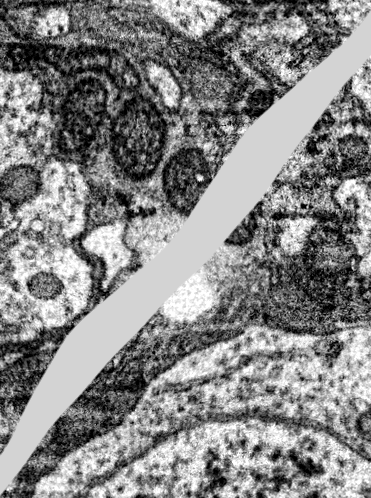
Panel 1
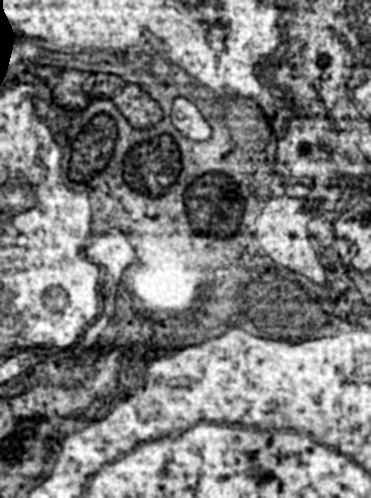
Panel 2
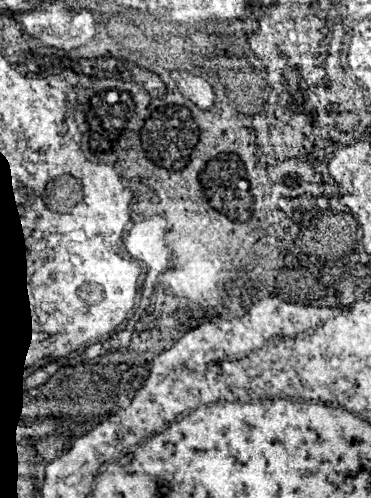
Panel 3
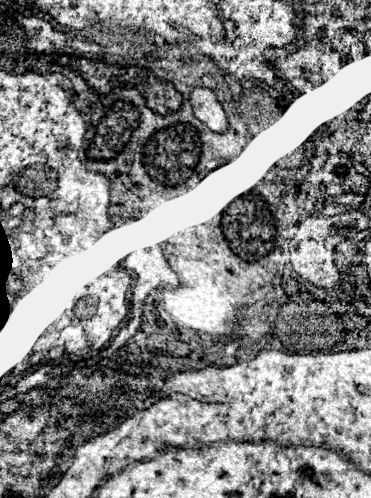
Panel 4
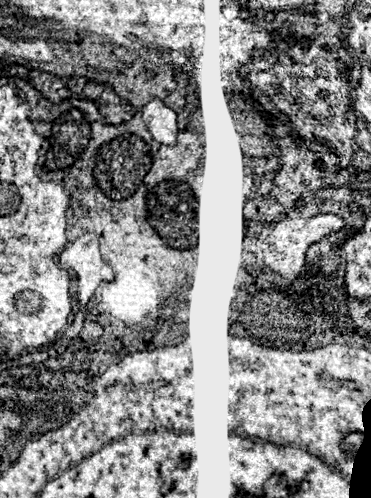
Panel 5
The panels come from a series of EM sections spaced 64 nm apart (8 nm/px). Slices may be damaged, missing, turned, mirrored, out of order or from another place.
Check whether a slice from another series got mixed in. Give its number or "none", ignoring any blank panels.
none

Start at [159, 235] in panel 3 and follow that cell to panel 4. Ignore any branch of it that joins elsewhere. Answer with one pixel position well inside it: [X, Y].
[145, 259]

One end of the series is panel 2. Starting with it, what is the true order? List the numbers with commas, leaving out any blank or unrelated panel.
2, 4, 5, 1, 3

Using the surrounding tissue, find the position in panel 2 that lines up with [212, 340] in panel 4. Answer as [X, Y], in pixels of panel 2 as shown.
[178, 316]

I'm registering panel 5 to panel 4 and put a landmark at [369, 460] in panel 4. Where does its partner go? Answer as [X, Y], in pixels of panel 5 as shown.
[338, 465]

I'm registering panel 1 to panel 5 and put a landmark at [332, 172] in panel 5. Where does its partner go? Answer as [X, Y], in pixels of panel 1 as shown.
[328, 164]

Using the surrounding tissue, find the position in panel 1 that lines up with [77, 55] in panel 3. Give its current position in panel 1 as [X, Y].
[57, 42]

